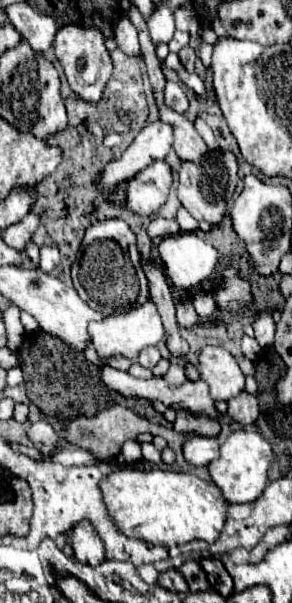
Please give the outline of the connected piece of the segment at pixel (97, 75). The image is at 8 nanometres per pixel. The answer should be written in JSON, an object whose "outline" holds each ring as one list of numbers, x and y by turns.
{"outline":[[68,24,58,30,54,40,54,50,56,50,56,58,60,60,66,72,72,92,90,104,98,104,102,100,104,86,110,80,114,68,112,58,104,46,104,36,96,28,82,28,82,26]]}

